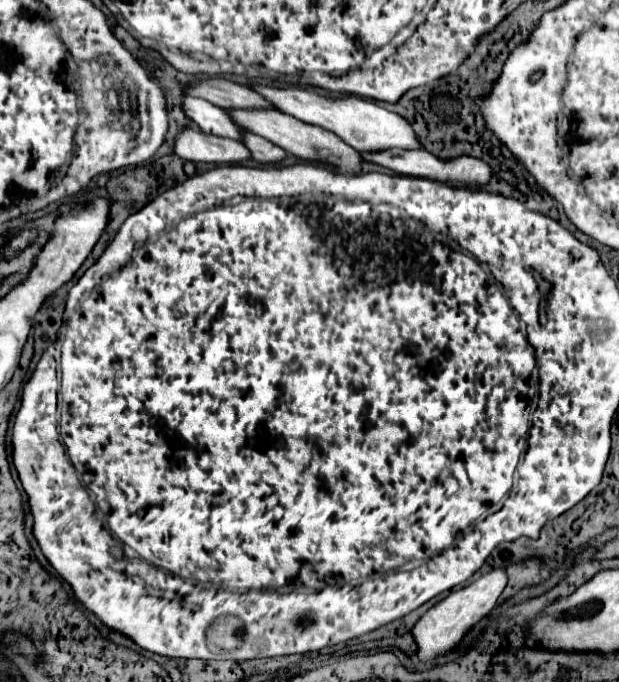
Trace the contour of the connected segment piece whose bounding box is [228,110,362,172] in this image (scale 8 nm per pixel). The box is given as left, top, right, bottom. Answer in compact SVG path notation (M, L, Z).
M228 110L228 114L232 114L232 118L236 118L236 122L240 122L240 126L244 126L248 132L264 136L272 144L292 152L296 158L302 158L306 162L312 162L312 160L324 162L324 164L336 166L340 172L358 172L362 166L360 154L352 146L342 142L336 134L326 132L324 128L316 128L312 124L300 122L278 110L256 110L256 112L254 110Z

